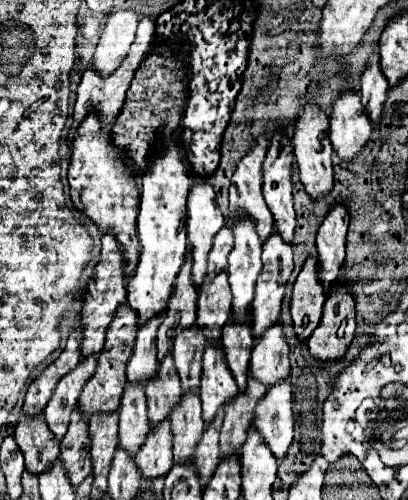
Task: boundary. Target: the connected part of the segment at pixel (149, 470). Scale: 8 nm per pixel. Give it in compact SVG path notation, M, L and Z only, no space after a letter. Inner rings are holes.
M163 419L149 429L141 451L135 455L135 463L141 469L143 477L167 475L169 467L173 465L173 437L169 419Z

